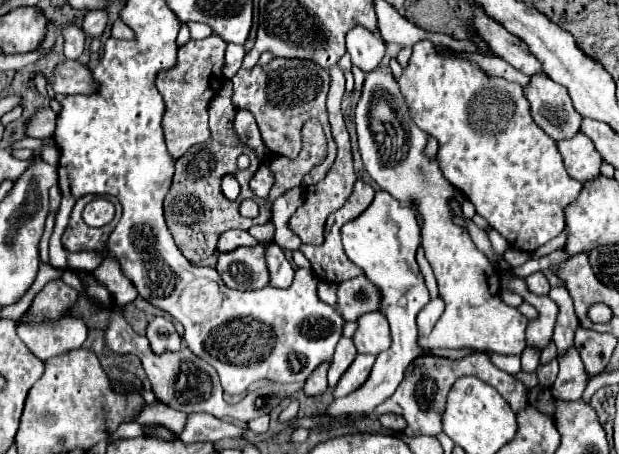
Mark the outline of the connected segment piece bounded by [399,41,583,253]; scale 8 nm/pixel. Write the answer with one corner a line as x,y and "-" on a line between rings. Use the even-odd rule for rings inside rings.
419,41
413,45
409,65
399,77
399,87
407,97
407,105
411,105
411,113
419,129
439,141
439,165
443,175
475,205
477,215
485,217
489,225
509,241
511,247
533,253
537,247
545,245
563,231
565,207
579,197
583,185
567,175
555,141
551,141
551,137
535,125
529,111
529,101
525,99
519,83
489,77
477,63
441,53
431,41
-
479,117
483,123
483,133
475,131
471,125

